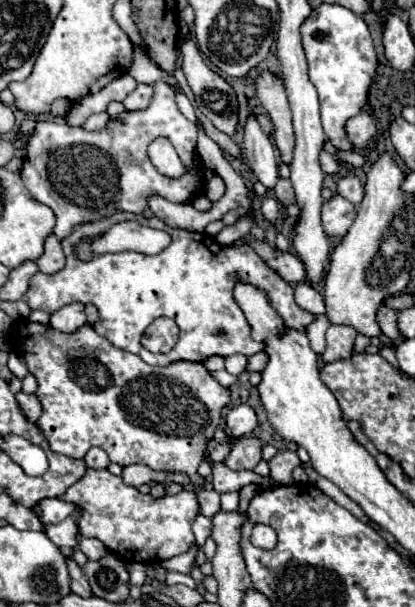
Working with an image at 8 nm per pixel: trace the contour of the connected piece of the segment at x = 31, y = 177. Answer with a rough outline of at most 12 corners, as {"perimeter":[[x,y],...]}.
{"perimeter":[[154,82],[150,106],[108,130],[36,122],[22,180],[54,236],[146,198],[192,202],[146,146],[168,136],[188,168],[196,128]]}

